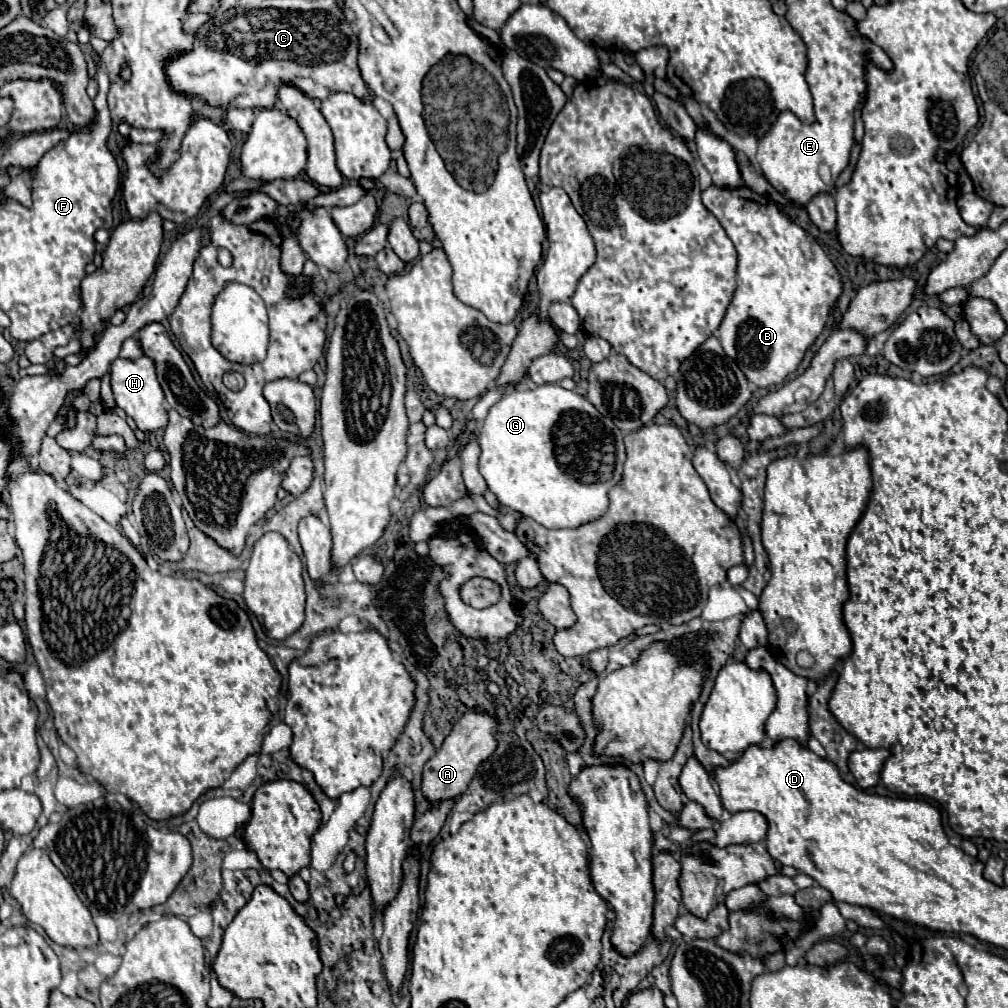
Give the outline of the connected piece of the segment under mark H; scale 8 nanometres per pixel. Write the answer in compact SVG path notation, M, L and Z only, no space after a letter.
M146 356L126 360L126 358L116 358L110 366L110 384L114 392L116 404L136 422L136 426L144 432L154 432L160 428L166 428L168 424L168 414L164 410L164 392L156 380L156 370L154 362Z

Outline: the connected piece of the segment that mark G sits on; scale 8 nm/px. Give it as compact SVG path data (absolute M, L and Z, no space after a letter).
M542 384L534 390L508 390L488 412L480 434L480 474L502 506L534 518L546 528L576 528L608 512L608 490L622 478L626 448L620 428L604 418L580 394L560 384Z

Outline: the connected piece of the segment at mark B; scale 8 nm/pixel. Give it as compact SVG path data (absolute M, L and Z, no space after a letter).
M710 186L710 188L706 188L706 190L702 192L702 204L706 206L706 210L708 210L710 214L716 216L716 220L722 224L722 228L726 230L728 238L732 240L732 244L734 244L734 248L736 248L736 252L738 252L736 290L734 290L732 302L730 302L730 306L728 306L728 310L726 310L726 316L724 316L720 328L718 328L718 338L720 338L720 342L722 342L722 348L724 348L724 352L740 366L740 370L746 374L746 378L748 378L750 382L754 382L756 386L768 388L768 386L782 384L788 374L796 372L796 368L800 366L800 362L802 362L802 358L804 358L804 352L808 350L810 344L814 344L814 340L816 340L818 334L822 332L822 328L824 328L824 324L826 324L826 318L828 318L828 310L830 310L832 304L840 298L840 294L842 294L840 274L838 274L838 270L834 268L834 264L830 262L830 258L826 256L826 252L822 250L822 246L816 242L814 236L810 236L802 226L794 224L788 216L784 216L784 214L778 210L776 202L754 194L754 192L748 190L746 186L740 186L740 188L718 188L718 186Z

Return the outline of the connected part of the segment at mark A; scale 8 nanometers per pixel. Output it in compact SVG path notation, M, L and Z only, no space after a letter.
M470 710L454 724L442 748L424 766L422 792L432 806L436 806L440 800L456 798L468 788L478 766L492 754L492 750L496 750L496 728L498 718L492 718L492 714L486 710Z

